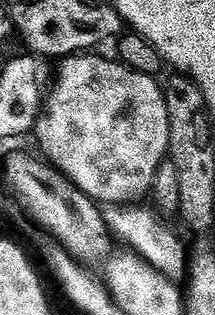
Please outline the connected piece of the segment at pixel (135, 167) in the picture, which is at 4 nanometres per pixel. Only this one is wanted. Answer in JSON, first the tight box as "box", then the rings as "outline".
{"box":[34,54,170,206],"outline":[[[77,54],[63,57],[54,72],[54,83],[46,96],[46,103],[42,115],[34,129],[36,140],[40,143],[42,151],[48,155],[47,163],[53,169],[59,170],[67,179],[71,180],[80,191],[85,192],[91,200],[106,206],[128,206],[133,202],[140,202],[144,195],[153,191],[158,170],[169,159],[168,147],[170,146],[170,114],[166,114],[166,98],[161,81],[156,76],[135,72],[132,68],[120,62],[119,59],[103,60],[100,54]]]}

